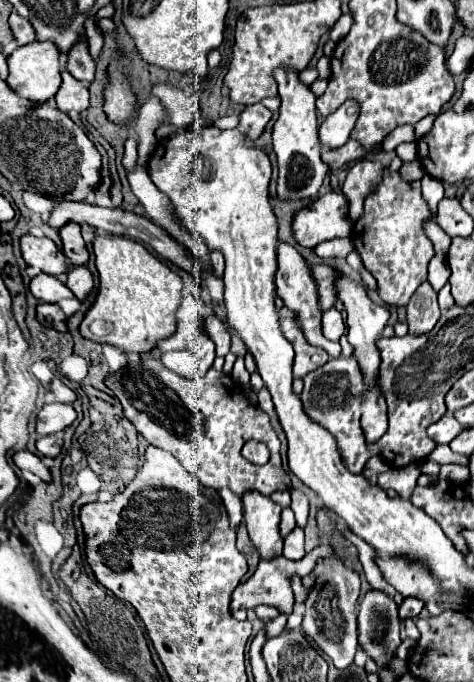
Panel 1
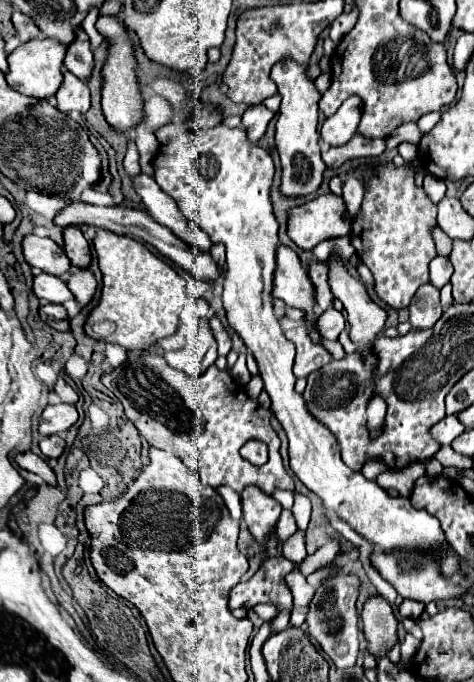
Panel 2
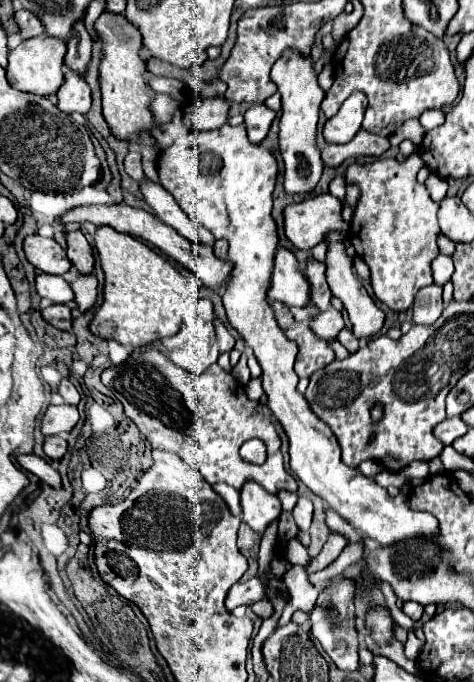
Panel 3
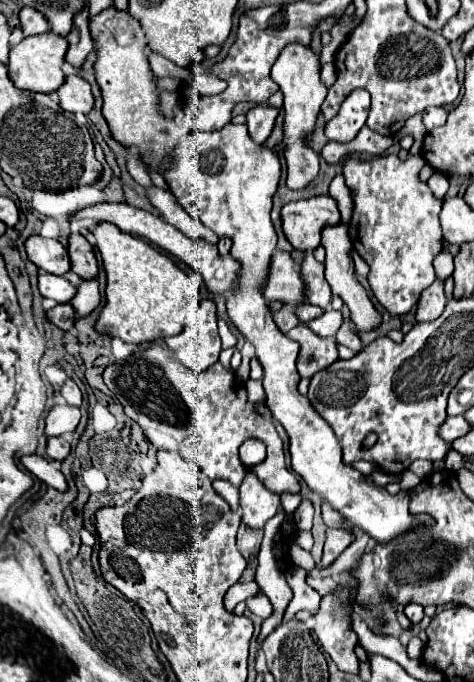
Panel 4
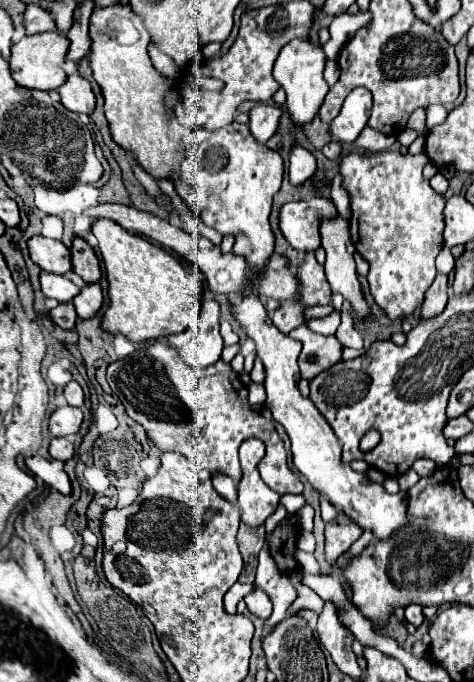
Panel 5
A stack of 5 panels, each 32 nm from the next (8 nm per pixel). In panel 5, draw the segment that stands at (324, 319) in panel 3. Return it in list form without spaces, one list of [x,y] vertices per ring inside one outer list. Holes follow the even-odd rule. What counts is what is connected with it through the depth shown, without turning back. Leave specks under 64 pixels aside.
[[[332,312],[324,318],[314,318],[314,320],[308,320],[306,322],[314,332],[320,332],[322,336],[328,336],[328,334],[334,334],[336,328],[340,326],[340,312]]]

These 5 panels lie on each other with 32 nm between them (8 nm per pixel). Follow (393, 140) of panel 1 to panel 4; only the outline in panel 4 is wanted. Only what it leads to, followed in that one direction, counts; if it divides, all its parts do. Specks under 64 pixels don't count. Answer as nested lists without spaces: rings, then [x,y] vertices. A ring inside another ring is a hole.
[[[412,116],[412,118],[408,118],[406,124],[404,124],[404,128],[394,136],[394,142],[398,144],[404,136],[412,136],[414,142],[424,140],[424,136],[426,136],[426,128],[424,128],[424,124],[422,124],[422,116]]]

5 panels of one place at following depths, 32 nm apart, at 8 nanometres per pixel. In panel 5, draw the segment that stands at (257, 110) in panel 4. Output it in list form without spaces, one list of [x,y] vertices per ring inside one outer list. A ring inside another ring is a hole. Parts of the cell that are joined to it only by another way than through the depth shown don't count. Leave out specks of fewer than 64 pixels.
[[[272,102],[256,104],[250,110],[250,122],[248,122],[248,128],[250,128],[254,140],[258,140],[260,144],[266,144],[266,140],[274,134],[276,126],[278,126],[280,114],[282,114],[282,110]]]

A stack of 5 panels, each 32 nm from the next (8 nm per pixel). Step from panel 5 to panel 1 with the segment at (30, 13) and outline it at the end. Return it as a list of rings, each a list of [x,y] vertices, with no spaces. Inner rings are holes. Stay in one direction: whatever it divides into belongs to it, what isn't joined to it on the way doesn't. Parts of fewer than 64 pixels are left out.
[[[16,12],[10,14],[8,24],[10,24],[12,36],[14,36],[14,40],[18,42],[18,46],[26,46],[26,44],[30,44],[30,42],[36,40],[36,34],[32,32],[32,26],[28,24],[28,20],[24,20],[24,18],[18,16]]]

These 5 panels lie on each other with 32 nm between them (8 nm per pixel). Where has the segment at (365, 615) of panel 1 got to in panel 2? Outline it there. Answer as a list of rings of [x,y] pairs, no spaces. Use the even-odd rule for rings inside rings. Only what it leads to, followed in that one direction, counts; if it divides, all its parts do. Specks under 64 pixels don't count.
[[[370,596],[360,612],[366,650],[378,660],[388,658],[398,640],[398,620],[392,604],[384,596]]]

